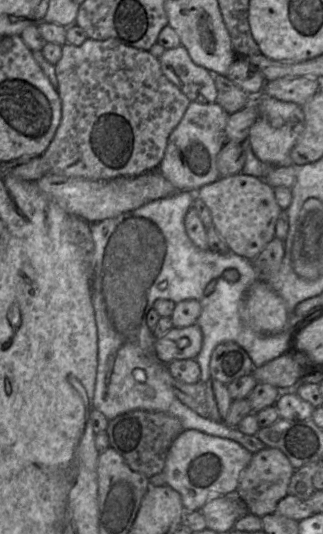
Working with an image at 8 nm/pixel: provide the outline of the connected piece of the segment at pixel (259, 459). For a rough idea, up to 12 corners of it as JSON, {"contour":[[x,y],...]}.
{"contour":[[278,448],[253,454],[235,493],[250,514],[274,513],[295,468]]}

